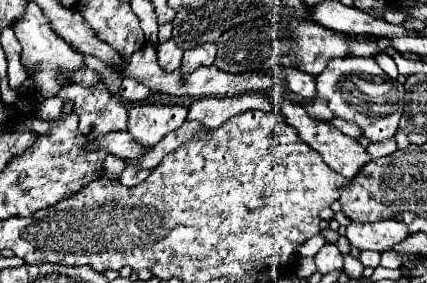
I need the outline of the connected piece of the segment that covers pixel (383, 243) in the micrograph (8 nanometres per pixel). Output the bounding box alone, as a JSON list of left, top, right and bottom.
[346,220,408,250]

